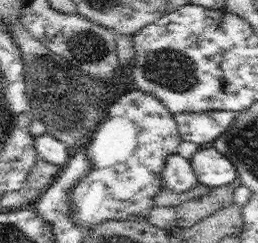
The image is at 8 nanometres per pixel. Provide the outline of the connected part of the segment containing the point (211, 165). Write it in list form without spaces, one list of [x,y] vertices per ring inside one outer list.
[[[211,145],[199,149],[190,161],[201,184],[214,187],[237,182],[238,172],[234,164]]]

